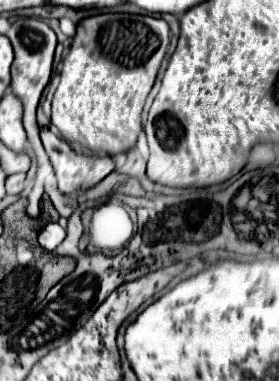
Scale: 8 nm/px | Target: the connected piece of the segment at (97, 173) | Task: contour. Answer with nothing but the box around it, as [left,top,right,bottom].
[41,126,115,194]

